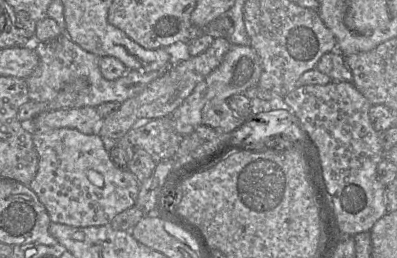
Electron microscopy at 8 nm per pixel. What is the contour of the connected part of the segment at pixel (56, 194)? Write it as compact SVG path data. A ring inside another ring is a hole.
M55 128L32 131L32 140L38 154L38 170L29 187L45 206L51 222L73 227L103 226L110 224L119 213L135 206L140 183L127 168L120 168L112 162L99 134Z

